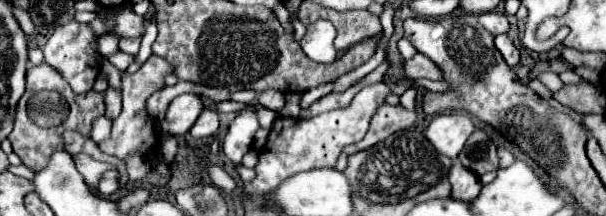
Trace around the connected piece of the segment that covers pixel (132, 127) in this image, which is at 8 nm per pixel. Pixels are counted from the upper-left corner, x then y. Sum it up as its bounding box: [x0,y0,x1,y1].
[98,56,174,162]

